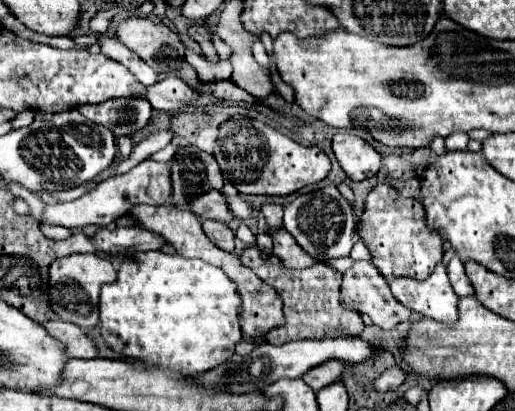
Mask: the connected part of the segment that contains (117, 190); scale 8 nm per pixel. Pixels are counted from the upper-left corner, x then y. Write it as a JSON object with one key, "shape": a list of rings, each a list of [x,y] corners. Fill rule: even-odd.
{"shape":[[[145,159],[137,167],[133,167],[129,173],[105,179],[93,191],[89,191],[87,195],[83,195],[77,201],[47,205],[45,219],[41,219],[41,223],[61,225],[61,227],[69,227],[69,229],[81,229],[85,225],[105,227],[111,221],[127,215],[131,211],[131,207],[135,207],[135,205],[141,205],[141,203],[143,205],[169,205],[169,197],[171,197],[171,167],[169,167],[169,163]]]}

